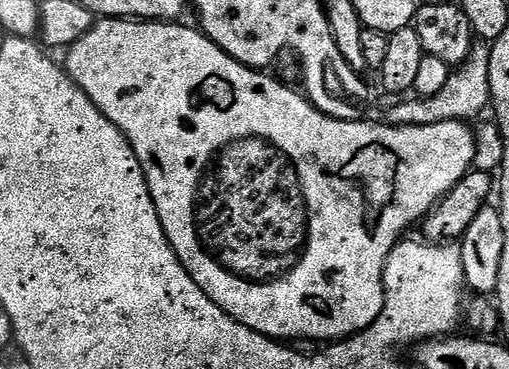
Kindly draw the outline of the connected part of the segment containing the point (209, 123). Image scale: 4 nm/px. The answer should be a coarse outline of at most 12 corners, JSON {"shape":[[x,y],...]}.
{"shape":[[197,27],[64,67],[192,282],[279,342],[384,310],[475,167],[456,120],[325,116]]}

